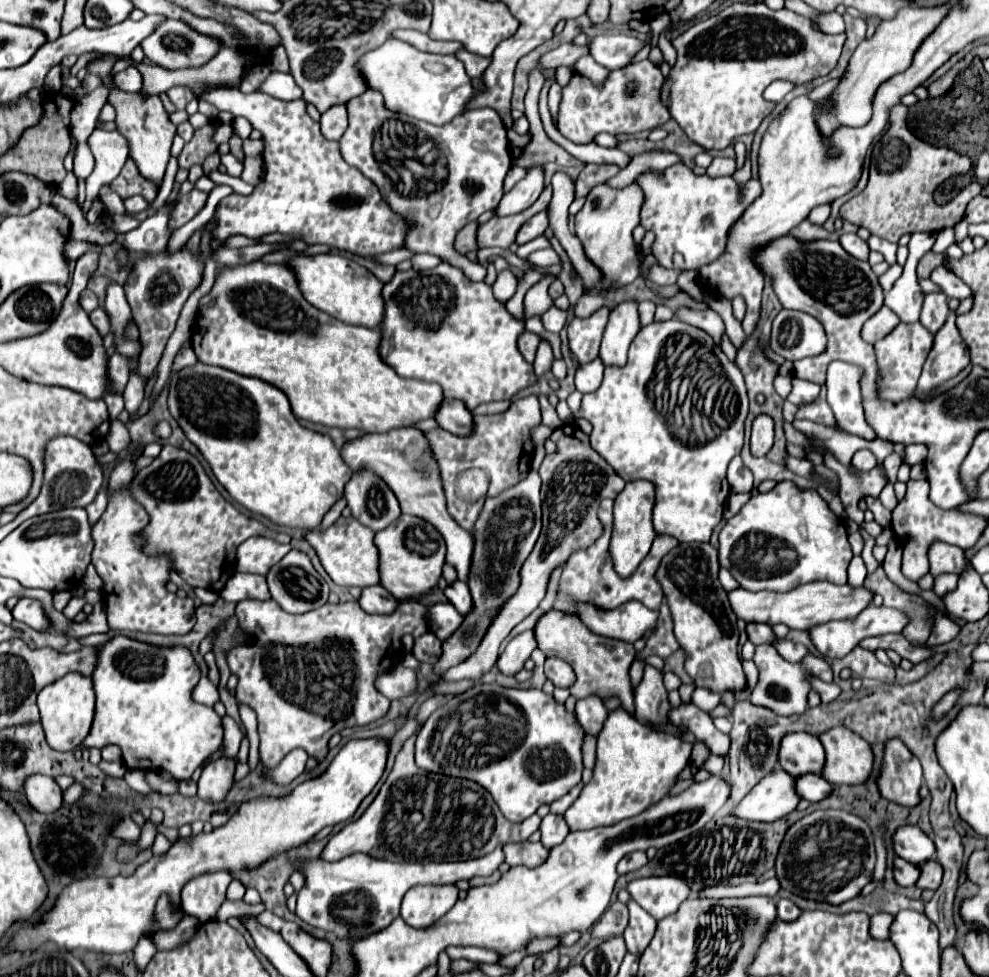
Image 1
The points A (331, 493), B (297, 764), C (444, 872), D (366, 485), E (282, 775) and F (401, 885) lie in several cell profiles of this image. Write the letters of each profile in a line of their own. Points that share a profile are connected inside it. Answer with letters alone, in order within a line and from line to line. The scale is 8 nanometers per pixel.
A
B E
C F
D

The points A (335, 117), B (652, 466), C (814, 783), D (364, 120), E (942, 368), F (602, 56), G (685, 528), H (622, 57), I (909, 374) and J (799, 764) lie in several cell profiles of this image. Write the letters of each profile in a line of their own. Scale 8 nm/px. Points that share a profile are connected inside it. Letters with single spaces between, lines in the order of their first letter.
A
B G
C
D
E
F H
I
J

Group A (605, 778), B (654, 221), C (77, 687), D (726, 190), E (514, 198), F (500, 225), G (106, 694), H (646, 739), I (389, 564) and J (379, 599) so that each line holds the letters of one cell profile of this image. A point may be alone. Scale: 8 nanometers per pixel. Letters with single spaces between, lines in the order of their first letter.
A H
B D
C
E
F
G
I
J

